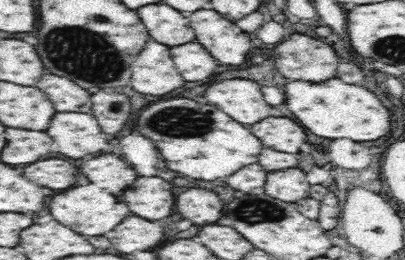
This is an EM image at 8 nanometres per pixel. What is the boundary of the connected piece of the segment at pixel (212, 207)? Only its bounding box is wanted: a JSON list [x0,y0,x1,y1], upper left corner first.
[175,188,225,226]

